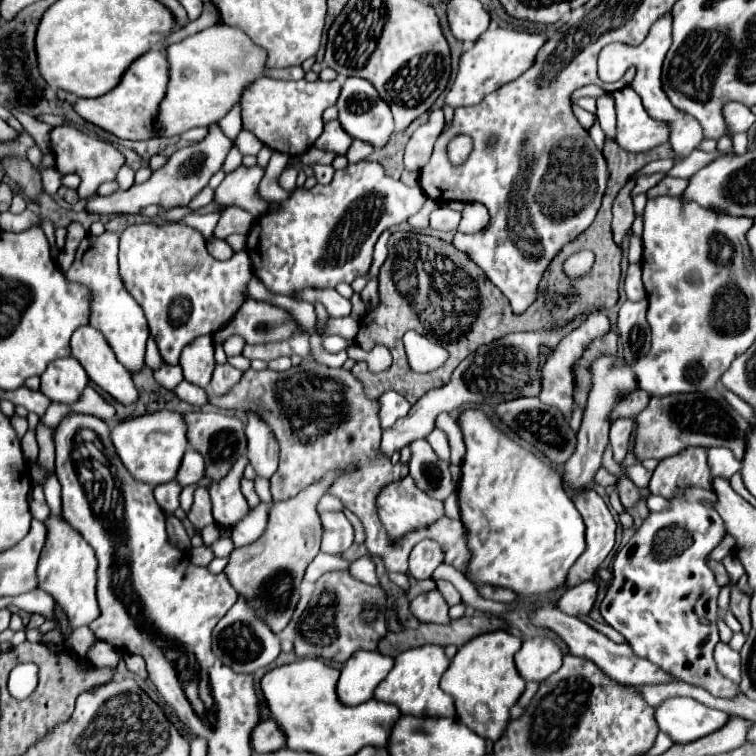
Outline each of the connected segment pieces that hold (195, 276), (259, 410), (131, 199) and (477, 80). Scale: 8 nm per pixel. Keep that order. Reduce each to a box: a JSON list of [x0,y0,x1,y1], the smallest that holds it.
[[119,222,253,364],[209,356,471,574],[87,134,233,214],[445,28,545,108]]

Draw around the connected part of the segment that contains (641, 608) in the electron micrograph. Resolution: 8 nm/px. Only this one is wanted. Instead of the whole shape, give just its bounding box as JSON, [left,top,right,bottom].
[601,486,739,696]

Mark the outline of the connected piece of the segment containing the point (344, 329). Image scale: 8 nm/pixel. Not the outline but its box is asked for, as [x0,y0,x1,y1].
[327,318,359,340]

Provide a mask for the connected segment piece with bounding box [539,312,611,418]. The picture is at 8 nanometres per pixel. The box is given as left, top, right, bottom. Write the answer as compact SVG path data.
M597 312L597 314L591 314L579 328L575 328L573 332L569 332L569 334L557 344L553 356L551 356L551 358L543 364L543 368L541 368L541 394L539 394L541 402L545 402L545 404L549 404L549 406L555 406L557 410L561 410L561 412L569 418L569 414L571 414L571 410L573 410L573 406L575 406L575 400L573 400L573 390L575 390L573 366L575 366L575 362L583 356L583 352L587 350L587 346L589 346L595 338L607 334L609 330L611 330L611 322L609 322L607 314L605 314L605 312Z

